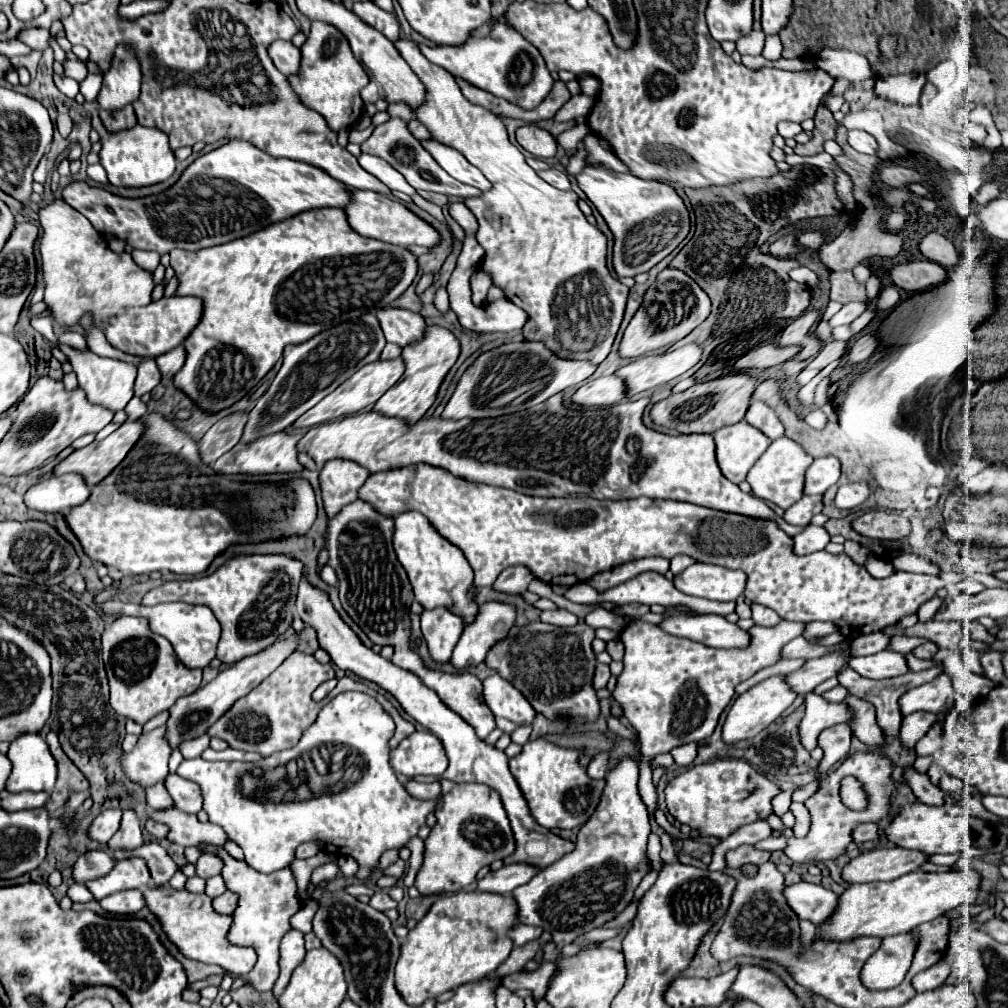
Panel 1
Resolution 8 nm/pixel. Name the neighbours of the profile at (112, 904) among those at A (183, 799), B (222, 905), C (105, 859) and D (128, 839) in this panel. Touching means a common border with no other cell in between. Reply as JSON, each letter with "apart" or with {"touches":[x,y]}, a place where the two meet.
{"A":"apart","B":"apart","C":"apart","D":"apart"}

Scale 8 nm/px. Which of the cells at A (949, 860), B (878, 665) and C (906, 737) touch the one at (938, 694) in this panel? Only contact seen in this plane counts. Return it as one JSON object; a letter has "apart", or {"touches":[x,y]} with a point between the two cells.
{"A":"apart","B":"apart","C":{"touches":[917,711]}}

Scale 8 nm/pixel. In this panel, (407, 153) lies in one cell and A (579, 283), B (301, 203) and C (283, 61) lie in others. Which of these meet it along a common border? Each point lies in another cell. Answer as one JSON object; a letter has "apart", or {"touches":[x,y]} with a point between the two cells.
{"A":{"touches":[399,117]},"B":"apart","C":"apart"}

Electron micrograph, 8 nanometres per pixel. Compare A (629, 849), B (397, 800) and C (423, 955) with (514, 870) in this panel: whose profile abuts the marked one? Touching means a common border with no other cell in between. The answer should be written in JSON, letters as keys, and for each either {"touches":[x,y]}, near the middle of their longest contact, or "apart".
{"A":{"touches":[527,882]},"B":"apart","C":{"touches":[493,892]}}

